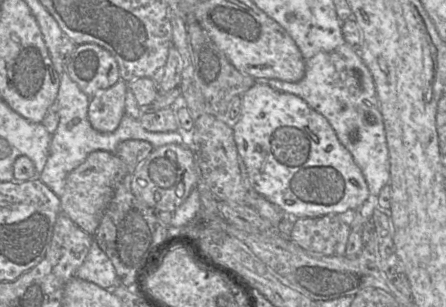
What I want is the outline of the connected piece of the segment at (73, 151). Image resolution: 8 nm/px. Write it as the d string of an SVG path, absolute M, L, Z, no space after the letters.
M64 71L60 74L60 86L56 102L58 104L59 124L51 135L49 153L46 164L38 178L58 197L63 194L65 179L68 174L82 164L87 156L97 150L114 153L117 145L125 140L143 140L160 147L168 144L190 147L190 132L181 128L175 132L149 132L143 128L138 119L125 114L118 128L113 132L99 132L95 130L88 119L90 97Z

